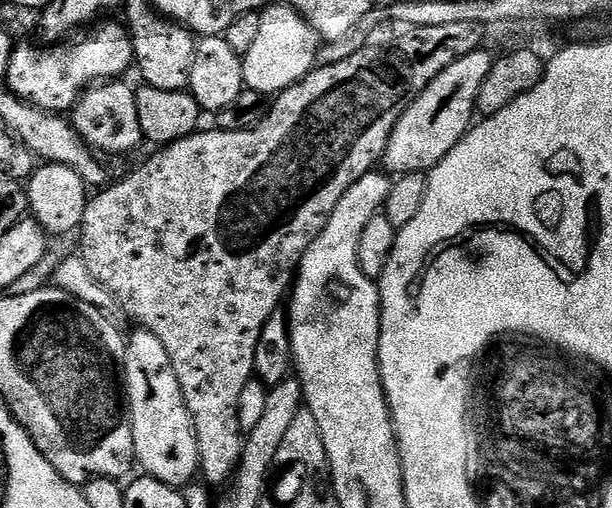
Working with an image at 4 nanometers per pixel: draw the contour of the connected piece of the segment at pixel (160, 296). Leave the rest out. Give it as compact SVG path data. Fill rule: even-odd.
M454 21L451 25L430 25L429 27L411 28L403 37L396 40L391 47L377 49L367 47L365 51L354 53L346 61L338 61L334 65L317 66L302 81L292 87L287 87L275 96L269 106L267 117L254 129L245 131L217 131L215 129L197 130L195 135L188 135L173 143L161 146L141 167L136 167L125 179L116 184L97 190L89 198L86 213L80 222L78 238L80 238L79 258L84 260L86 269L94 273L94 281L98 281L118 301L121 312L136 322L143 330L154 333L162 345L166 345L166 353L170 353L170 361L174 365L174 373L178 377L178 385L182 389L182 397L186 401L186 409L192 418L192 428L196 431L198 441L198 457L200 458L199 474L209 488L223 488L231 484L236 468L240 466L240 458L244 452L245 432L240 430L236 410L238 397L242 393L242 385L254 378L254 349L258 349L258 337L262 334L262 325L285 302L294 276L300 266L306 249L326 229L326 221L330 221L330 213L342 201L342 193L354 185L364 175L373 170L375 163L379 164L388 148L390 137L394 133L394 125L406 113L406 109L421 95L454 61L466 57L470 53L481 50L485 46L484 35L486 28L474 21Z

